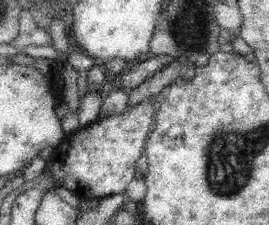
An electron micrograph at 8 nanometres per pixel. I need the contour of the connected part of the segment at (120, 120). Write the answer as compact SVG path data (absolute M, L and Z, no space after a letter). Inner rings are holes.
M153 99L141 100L137 106L128 106L125 111L113 116L103 116L91 124L87 124L69 137L64 137L53 150L53 156L49 158L46 169L52 179L56 181L56 187L64 187L71 191L77 198L85 200L101 199L116 194L125 194L125 191L134 179L137 161L144 155L145 142L154 125L155 109Z

